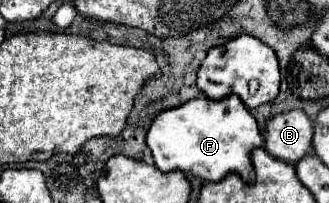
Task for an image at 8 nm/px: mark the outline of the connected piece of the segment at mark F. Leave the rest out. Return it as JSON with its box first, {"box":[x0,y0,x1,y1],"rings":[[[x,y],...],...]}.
{"box":[147,94,263,184],"rings":[[[235,94],[225,100],[221,98],[221,102],[199,96],[181,106],[157,112],[147,130],[147,146],[153,152],[155,166],[163,172],[193,172],[197,178],[209,182],[219,182],[225,174],[237,172],[251,184],[255,180],[251,152],[263,146],[263,136],[255,118]]]}

